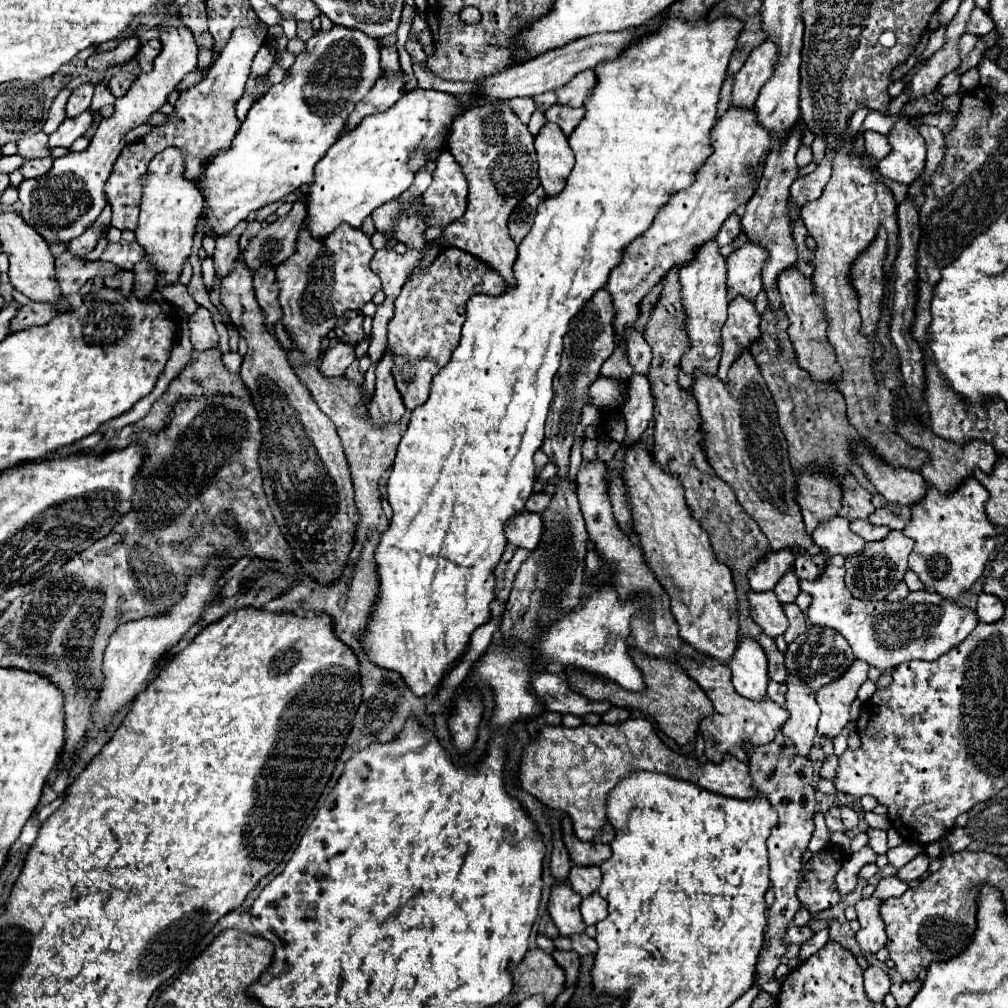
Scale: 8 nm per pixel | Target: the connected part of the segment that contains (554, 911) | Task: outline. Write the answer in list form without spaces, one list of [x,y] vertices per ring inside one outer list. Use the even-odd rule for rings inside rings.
[[[555,882],[549,898],[549,914],[559,928],[561,936],[581,934],[585,932],[585,922],[579,912],[581,896],[571,890],[569,882]]]

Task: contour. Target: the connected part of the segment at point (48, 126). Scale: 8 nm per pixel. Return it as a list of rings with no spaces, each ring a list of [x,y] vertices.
[[[63,88],[63,90],[57,94],[57,98],[55,98],[51,110],[49,110],[49,118],[47,118],[45,126],[43,126],[43,132],[45,132],[45,134],[51,134],[51,132],[65,120],[65,104],[67,104],[67,98],[69,98],[69,96],[71,96],[71,90],[67,90],[67,88]]]

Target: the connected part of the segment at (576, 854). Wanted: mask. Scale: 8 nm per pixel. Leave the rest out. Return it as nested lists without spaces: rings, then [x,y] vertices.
[[[565,816],[561,820],[561,830],[563,830],[563,842],[565,848],[569,850],[571,862],[577,866],[593,866],[593,864],[601,864],[611,856],[611,846],[609,844],[601,844],[601,842],[583,842],[573,834],[573,826],[571,820]]]

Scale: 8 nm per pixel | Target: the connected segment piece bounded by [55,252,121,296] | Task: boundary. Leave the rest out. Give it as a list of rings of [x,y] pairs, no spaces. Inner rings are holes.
[[[67,252],[55,256],[55,266],[57,266],[57,280],[59,280],[63,296],[79,292],[81,286],[95,276],[105,278],[105,276],[121,272],[117,264],[101,262],[101,260],[85,262],[83,258],[75,258],[73,254],[67,254]]]

